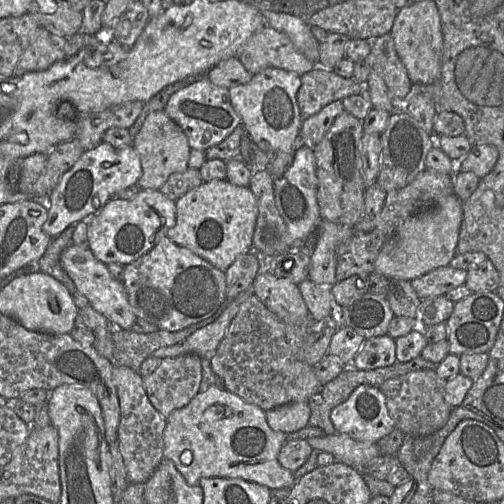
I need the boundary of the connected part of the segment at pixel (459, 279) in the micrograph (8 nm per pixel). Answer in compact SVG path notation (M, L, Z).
M450 265L435 268L411 280L411 285L419 298L425 299L445 295L448 291L465 284L467 270Z

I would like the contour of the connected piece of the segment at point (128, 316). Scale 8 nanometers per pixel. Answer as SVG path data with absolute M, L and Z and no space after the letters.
M70 244L62 252L60 263L69 278L75 283L77 290L89 300L93 309L103 314L114 328L126 330L131 328L137 317L128 302L123 282L115 279L107 266L99 261L89 248Z

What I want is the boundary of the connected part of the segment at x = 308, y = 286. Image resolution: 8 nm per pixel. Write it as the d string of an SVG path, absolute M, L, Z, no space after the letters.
M307 278L298 284L298 288L314 322L325 323L335 314L337 307L331 287L318 285Z

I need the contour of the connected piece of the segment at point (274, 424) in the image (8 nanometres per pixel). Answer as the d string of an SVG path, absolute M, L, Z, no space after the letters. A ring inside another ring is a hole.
M308 401L290 402L264 412L268 426L286 434L306 427L311 415Z

